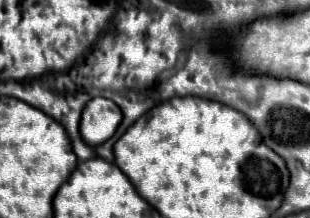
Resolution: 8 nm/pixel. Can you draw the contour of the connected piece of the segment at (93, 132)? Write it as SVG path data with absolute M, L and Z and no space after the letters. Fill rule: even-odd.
M93 98L83 110L79 130L89 146L99 146L115 134L121 120L123 114L115 102L107 98Z

